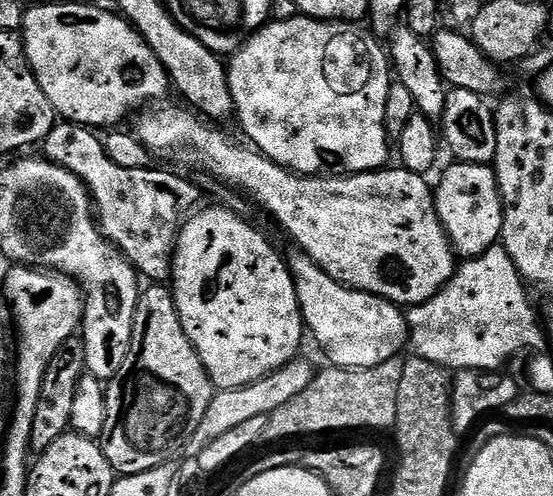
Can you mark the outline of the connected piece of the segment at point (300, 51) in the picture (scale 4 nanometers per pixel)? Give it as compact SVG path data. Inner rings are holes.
M295 16L285 21L269 20L231 54L226 70L235 120L240 120L245 135L253 141L249 142L259 152L283 169L305 177L323 173L342 177L385 168L389 161L384 120L388 117L388 88L394 85L394 77L381 42L352 23Z

